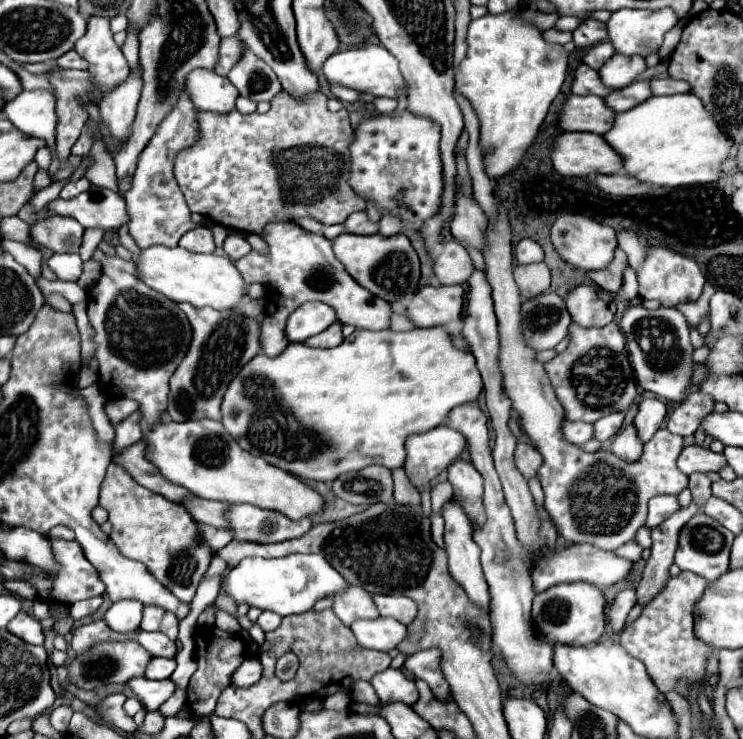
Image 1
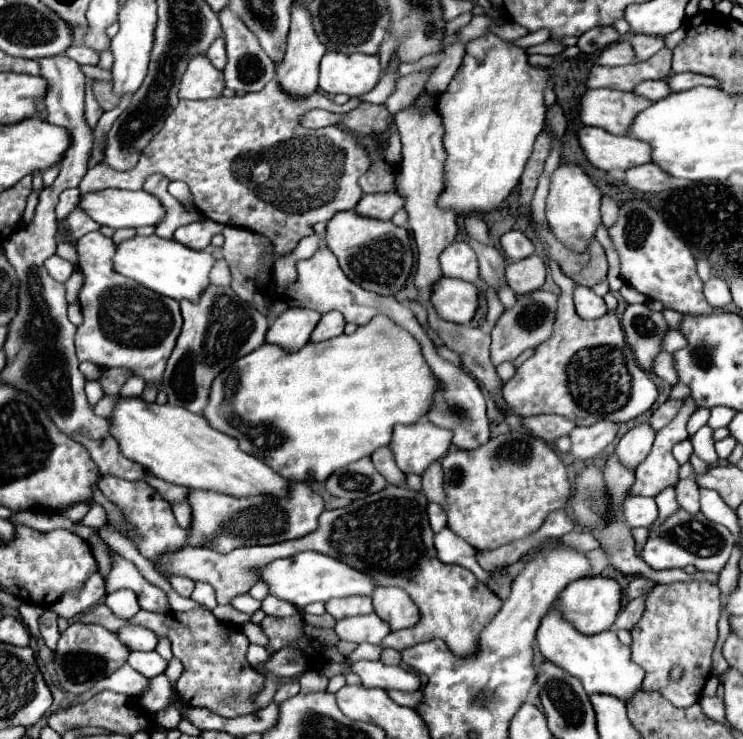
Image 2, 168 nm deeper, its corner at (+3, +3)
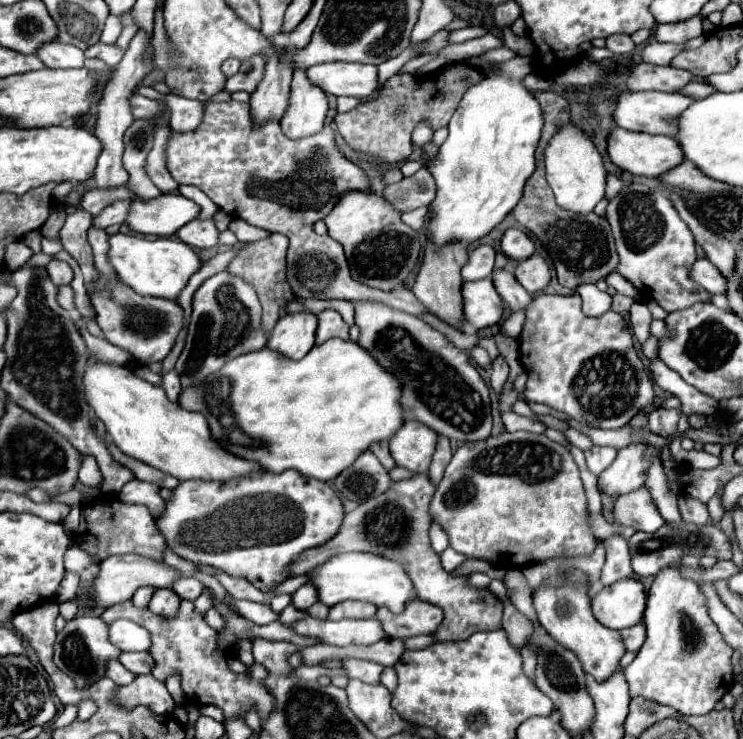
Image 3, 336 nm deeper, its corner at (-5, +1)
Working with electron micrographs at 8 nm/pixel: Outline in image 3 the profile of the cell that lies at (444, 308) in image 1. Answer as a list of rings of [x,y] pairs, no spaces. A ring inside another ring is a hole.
[[[491,279],[467,281],[463,283],[463,301],[465,301],[465,319],[475,329],[497,325],[503,317],[503,301],[495,291]]]

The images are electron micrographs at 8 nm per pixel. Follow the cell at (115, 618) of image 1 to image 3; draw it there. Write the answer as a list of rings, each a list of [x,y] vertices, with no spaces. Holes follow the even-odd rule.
[[[141,587],[141,589],[137,589],[135,595],[133,595],[133,603],[135,603],[137,607],[147,607],[147,603],[149,603],[151,597],[153,597],[153,593],[155,593],[155,587]]]

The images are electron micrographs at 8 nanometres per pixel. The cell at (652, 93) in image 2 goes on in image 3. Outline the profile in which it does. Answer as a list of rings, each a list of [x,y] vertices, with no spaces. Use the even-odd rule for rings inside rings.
[[[693,81],[685,89],[681,89],[679,93],[689,95],[689,97],[695,97],[695,99],[705,99],[705,97],[709,97],[709,95],[715,93],[715,87],[707,87],[703,81]]]

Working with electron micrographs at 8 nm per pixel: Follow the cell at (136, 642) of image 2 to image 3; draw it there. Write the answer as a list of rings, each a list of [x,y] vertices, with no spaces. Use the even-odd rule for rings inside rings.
[[[117,619],[111,623],[109,639],[115,647],[119,647],[119,651],[147,651],[151,647],[149,633],[129,619]]]

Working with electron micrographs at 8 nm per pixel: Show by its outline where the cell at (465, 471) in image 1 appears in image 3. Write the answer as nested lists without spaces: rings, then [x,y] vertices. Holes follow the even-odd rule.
[[[517,431],[517,433],[501,433],[497,437],[487,437],[483,441],[471,441],[471,443],[463,443],[455,453],[451,463],[445,469],[445,475],[433,495],[431,507],[429,507],[429,515],[435,523],[439,523],[443,527],[443,531],[449,537],[449,547],[453,547],[455,551],[459,551],[461,555],[469,557],[469,559],[483,559],[489,563],[501,563],[503,567],[525,567],[525,563],[535,563],[535,561],[545,561],[545,559],[553,559],[553,557],[579,557],[579,555],[591,555],[599,543],[599,539],[595,539],[591,527],[589,527],[589,511],[587,511],[587,497],[585,497],[585,489],[583,489],[583,481],[579,477],[579,469],[577,465],[573,465],[573,457],[569,453],[569,449],[557,441],[551,441],[545,435],[535,435],[535,433],[527,433],[527,431]]]

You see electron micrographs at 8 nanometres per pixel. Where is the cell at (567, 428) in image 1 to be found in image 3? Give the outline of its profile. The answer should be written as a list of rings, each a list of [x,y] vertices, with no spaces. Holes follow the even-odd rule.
[[[503,413],[501,415],[503,419],[503,427],[507,433],[515,433],[515,431],[529,431],[529,433],[543,433],[545,431],[545,425],[535,421],[535,419],[529,419],[529,417],[521,417],[517,413]]]

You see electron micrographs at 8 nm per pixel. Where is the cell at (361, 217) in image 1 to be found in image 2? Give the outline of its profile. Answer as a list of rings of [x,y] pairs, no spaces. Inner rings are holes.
[[[389,191],[377,195],[363,195],[363,199],[355,207],[355,213],[359,213],[361,217],[375,217],[381,221],[389,221],[401,207],[403,197],[397,191]]]

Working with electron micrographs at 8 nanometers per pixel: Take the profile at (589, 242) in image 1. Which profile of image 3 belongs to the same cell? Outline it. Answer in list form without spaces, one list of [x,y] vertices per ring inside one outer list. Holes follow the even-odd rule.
[[[569,123],[551,137],[543,155],[545,155],[547,183],[553,189],[557,205],[577,213],[591,213],[599,203],[599,199],[605,197],[605,173],[607,173],[603,167],[601,153],[597,151],[591,137],[587,137],[581,129]]]

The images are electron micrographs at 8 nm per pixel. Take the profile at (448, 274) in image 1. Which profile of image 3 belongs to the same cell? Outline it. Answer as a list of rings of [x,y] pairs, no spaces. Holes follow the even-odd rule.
[[[479,245],[469,253],[469,263],[463,267],[461,275],[465,281],[477,281],[491,275],[495,263],[495,249],[491,245]]]

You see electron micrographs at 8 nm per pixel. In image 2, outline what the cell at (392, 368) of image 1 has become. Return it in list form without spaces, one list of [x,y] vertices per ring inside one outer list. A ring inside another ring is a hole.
[[[377,315],[367,325],[359,325],[353,335],[307,343],[295,353],[265,343],[237,359],[215,377],[205,417],[221,433],[235,437],[243,451],[259,457],[289,481],[327,481],[335,469],[359,461],[359,457],[369,457],[379,447],[389,447],[397,423],[413,425],[425,419],[437,387],[439,381],[427,369],[415,337],[389,317]]]

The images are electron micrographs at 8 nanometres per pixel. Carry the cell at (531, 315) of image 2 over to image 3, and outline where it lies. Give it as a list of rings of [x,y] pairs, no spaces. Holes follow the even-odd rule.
[[[497,357],[493,361],[493,369],[491,369],[491,387],[493,387],[497,397],[501,397],[503,387],[507,383],[507,377],[509,377],[509,365],[507,365],[507,361],[503,357]]]

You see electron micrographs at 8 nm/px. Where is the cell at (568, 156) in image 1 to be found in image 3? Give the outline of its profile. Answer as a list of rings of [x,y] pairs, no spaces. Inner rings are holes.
[[[613,129],[609,135],[609,157],[611,161],[621,167],[623,171],[629,171],[633,175],[645,175],[645,177],[661,177],[669,169],[683,163],[683,149],[679,147],[675,137],[667,135],[647,135],[647,133],[635,133],[627,129]]]

